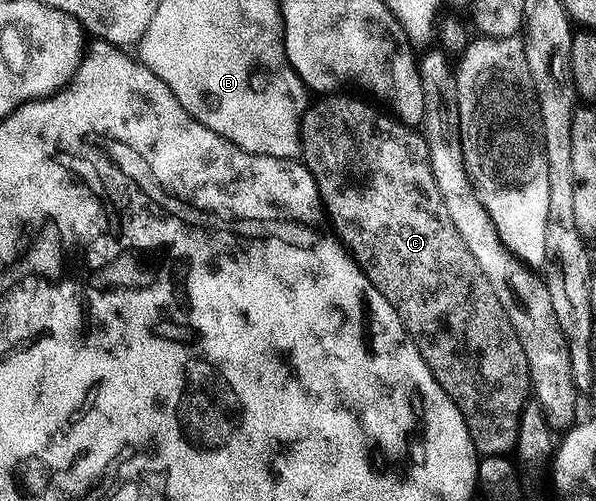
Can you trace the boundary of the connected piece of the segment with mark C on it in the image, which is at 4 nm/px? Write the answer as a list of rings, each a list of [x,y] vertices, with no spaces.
[[[334,92],[329,96],[319,97],[318,102],[311,101],[306,107],[306,113],[302,115],[302,153],[301,161],[305,162],[308,172],[312,172],[312,176],[316,180],[316,186],[322,196],[322,204],[328,215],[329,221],[332,223],[334,232],[341,238],[343,245],[354,259],[358,261],[358,267],[361,268],[368,276],[368,280],[380,292],[380,296],[384,296],[392,304],[392,308],[396,308],[396,312],[400,316],[400,320],[404,324],[406,331],[410,333],[410,338],[416,344],[416,348],[420,352],[420,356],[424,356],[424,364],[428,364],[428,368],[432,372],[432,376],[436,376],[436,384],[440,384],[440,388],[444,388],[444,392],[448,392],[448,396],[456,404],[456,408],[460,408],[460,416],[464,416],[464,424],[468,424],[468,436],[472,440],[472,444],[478,449],[479,455],[485,456],[488,454],[505,454],[509,455],[511,451],[518,445],[518,433],[520,432],[520,416],[522,410],[526,407],[526,403],[531,401],[532,387],[530,384],[530,373],[528,372],[528,356],[524,356],[524,348],[520,344],[520,340],[516,336],[516,332],[512,328],[512,324],[508,320],[508,316],[504,312],[504,308],[500,304],[500,300],[496,296],[496,292],[492,292],[492,284],[488,284],[488,280],[484,276],[484,272],[480,272],[480,268],[476,264],[476,260],[472,260],[472,252],[468,252],[468,244],[464,244],[464,240],[460,240],[460,232],[456,232],[456,224],[452,224],[452,216],[448,216],[448,208],[444,208],[444,196],[440,196],[440,188],[436,188],[436,176],[432,176],[432,168],[430,167],[430,153],[428,152],[428,144],[425,137],[417,129],[405,126],[404,123],[398,121],[397,118],[389,113],[383,112],[377,105],[371,104],[369,101],[363,100],[361,97],[349,98],[349,93]]]

